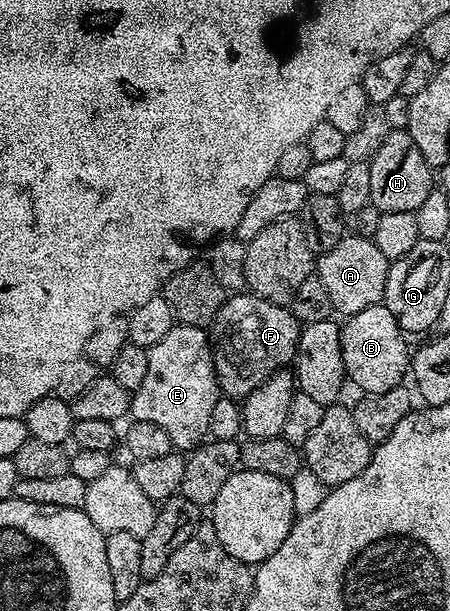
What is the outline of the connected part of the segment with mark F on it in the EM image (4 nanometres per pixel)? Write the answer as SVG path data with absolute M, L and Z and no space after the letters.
M251 291L229 296L210 326L212 362L221 394L243 399L268 377L293 364L301 324L291 308L257 297Z

